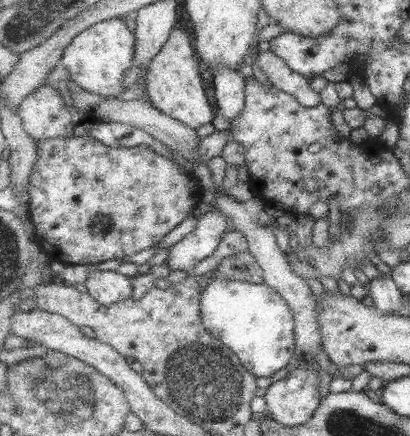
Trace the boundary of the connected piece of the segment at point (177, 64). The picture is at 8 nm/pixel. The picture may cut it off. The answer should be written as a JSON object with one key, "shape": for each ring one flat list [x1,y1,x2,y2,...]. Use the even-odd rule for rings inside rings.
{"shape":[[177,25,161,53,153,58,146,83,148,97,153,106,196,131,199,127,212,123,216,113,213,113,213,106,205,93,199,61,195,54,196,48,191,43,191,37]]}

